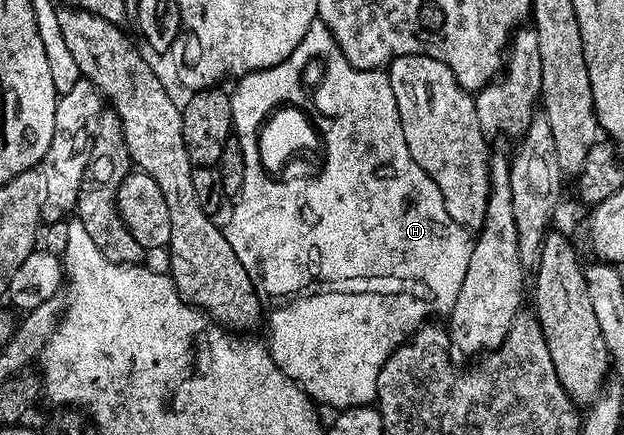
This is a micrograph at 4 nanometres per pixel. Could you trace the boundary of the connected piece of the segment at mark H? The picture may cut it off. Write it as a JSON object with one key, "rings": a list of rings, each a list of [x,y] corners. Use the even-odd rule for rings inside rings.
{"rings":[[[314,25],[305,35],[305,42],[297,46],[296,51],[289,54],[289,57],[281,62],[280,67],[268,67],[262,71],[250,71],[247,75],[240,76],[241,91],[232,92],[233,101],[233,129],[235,136],[242,145],[243,161],[245,162],[245,172],[243,173],[243,183],[241,194],[238,195],[233,204],[233,212],[229,215],[229,224],[224,224],[223,230],[227,241],[231,245],[231,249],[235,249],[235,257],[239,257],[239,261],[243,261],[243,269],[247,269],[247,273],[251,277],[251,281],[255,285],[257,295],[261,299],[261,306],[267,312],[267,327],[269,323],[269,339],[267,338],[267,346],[269,355],[275,361],[275,365],[279,365],[279,369],[291,380],[296,383],[314,404],[322,405],[326,403],[329,407],[337,407],[336,409],[344,409],[347,407],[363,407],[372,404],[377,397],[377,378],[383,369],[383,365],[391,357],[391,353],[396,351],[406,339],[412,336],[418,327],[422,326],[432,315],[448,316],[449,310],[455,305],[455,297],[459,297],[459,289],[463,285],[463,277],[467,271],[467,256],[471,250],[471,235],[460,225],[448,216],[447,209],[444,208],[443,193],[440,192],[439,185],[423,171],[412,160],[411,153],[408,152],[407,145],[401,138],[401,130],[397,125],[397,110],[394,107],[392,90],[389,87],[386,76],[381,73],[366,73],[363,69],[353,67],[351,61],[347,61],[347,57],[339,49],[339,45],[335,41],[335,37],[329,34],[328,29],[320,25]]]}

